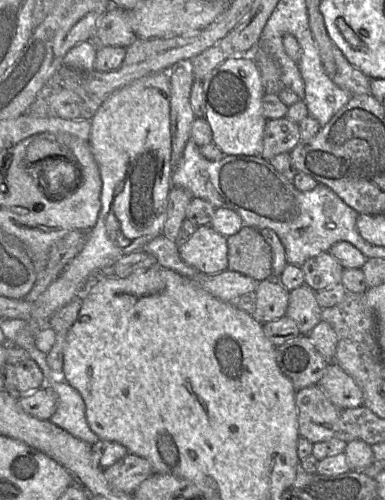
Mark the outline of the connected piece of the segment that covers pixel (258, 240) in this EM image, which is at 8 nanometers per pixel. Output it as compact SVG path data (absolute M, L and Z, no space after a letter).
M244 225L239 232L226 238L228 267L257 282L272 277L271 247L259 230Z

